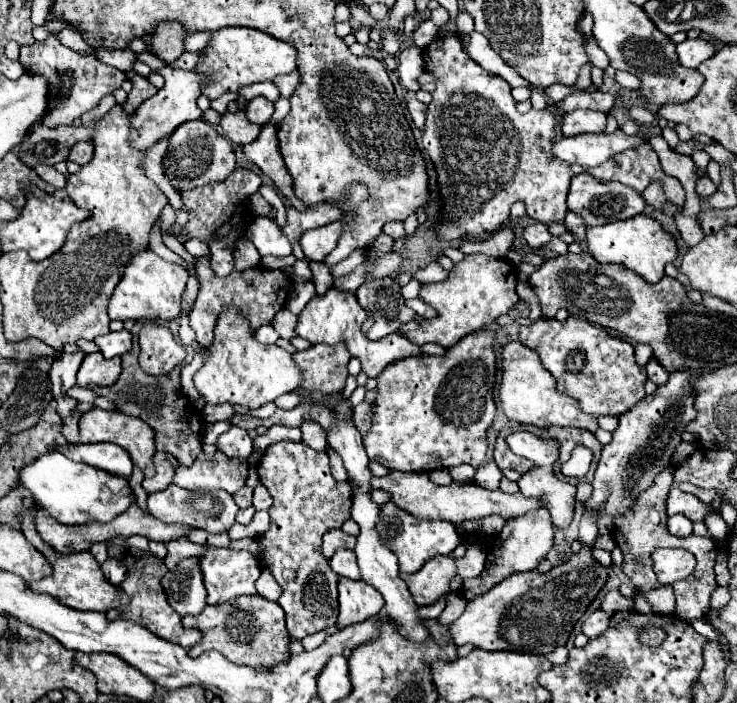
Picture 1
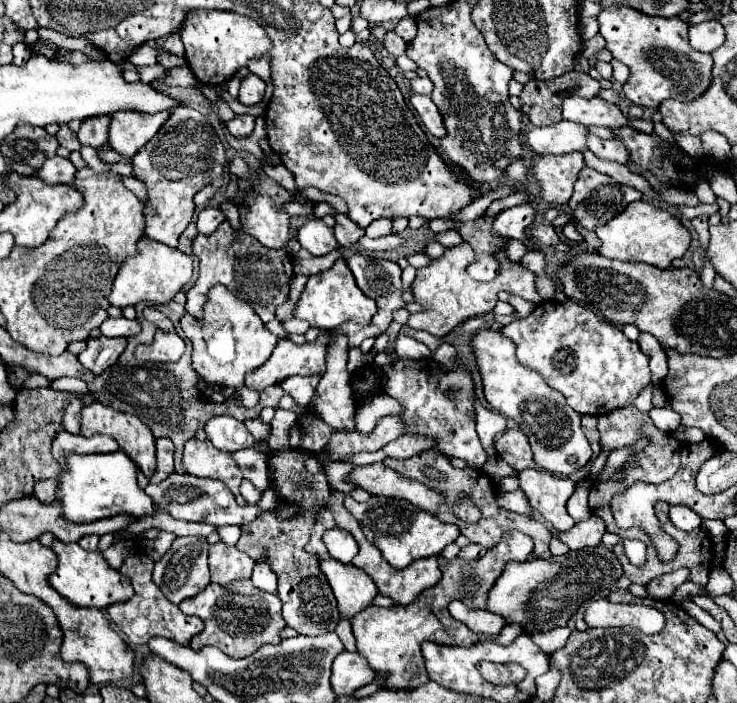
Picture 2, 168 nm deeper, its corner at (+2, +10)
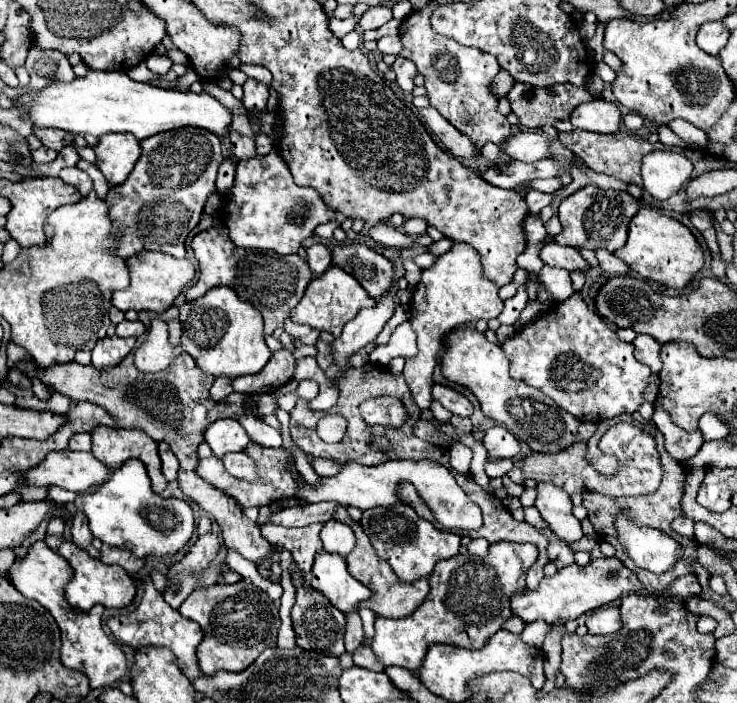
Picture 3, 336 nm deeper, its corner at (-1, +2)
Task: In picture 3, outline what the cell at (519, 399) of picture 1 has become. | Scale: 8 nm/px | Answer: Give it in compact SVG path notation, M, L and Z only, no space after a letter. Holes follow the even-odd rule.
M454 328L454 332L448 332L444 336L444 344L446 344L446 352L440 358L442 376L448 382L468 388L478 398L482 412L488 418L506 426L520 440L524 440L534 452L552 452L552 442L562 436L566 436L564 438L566 442L560 446L560 450L572 444L580 420L576 420L572 414L564 412L562 408L558 408L554 400L550 400L540 390L530 388L520 380L512 380L508 374L510 364L498 344L488 342L486 336L476 332L474 328Z

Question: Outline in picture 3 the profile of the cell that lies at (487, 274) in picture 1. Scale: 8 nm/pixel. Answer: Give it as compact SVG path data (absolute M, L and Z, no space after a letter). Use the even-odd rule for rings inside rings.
M454 242L452 248L434 260L434 264L422 270L422 278L414 288L412 302L410 302L410 324L418 338L418 354L414 358L406 359L403 376L412 392L414 402L428 410L432 404L432 370L438 364L438 354L442 350L442 336L464 324L476 322L480 318L490 320L502 312L504 304L498 298L498 286L492 280L482 276L482 264L478 260L478 252L474 252L468 244Z

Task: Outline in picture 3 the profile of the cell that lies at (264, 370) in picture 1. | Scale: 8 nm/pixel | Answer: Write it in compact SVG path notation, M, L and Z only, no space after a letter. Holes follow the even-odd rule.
M218 286L198 300L186 300L180 306L180 324L180 348L198 362L204 374L212 374L216 378L258 374L272 356L264 342L262 314L252 304L242 302L232 288Z

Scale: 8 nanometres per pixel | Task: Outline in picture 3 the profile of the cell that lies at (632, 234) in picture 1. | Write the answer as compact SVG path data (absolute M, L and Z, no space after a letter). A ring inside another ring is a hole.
M642 206L640 212L632 218L628 228L628 240L624 248L616 252L616 256L622 258L634 274L678 290L682 290L704 264L704 252L694 234L678 220L650 206Z

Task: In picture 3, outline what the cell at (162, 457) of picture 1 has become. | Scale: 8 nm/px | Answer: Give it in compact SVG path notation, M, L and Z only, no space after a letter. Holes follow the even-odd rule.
M158 442L158 452L162 458L162 474L168 482L176 480L178 476L178 458L174 456L174 452L170 452L170 446L166 442Z

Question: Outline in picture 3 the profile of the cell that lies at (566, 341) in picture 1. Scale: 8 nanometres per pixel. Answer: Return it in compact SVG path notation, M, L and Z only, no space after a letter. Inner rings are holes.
M580 294L558 302L530 328L502 344L510 360L510 376L542 390L558 406L584 422L598 422L618 414L632 414L644 402L642 392L650 368L634 360L634 346L618 340L608 322L592 312Z

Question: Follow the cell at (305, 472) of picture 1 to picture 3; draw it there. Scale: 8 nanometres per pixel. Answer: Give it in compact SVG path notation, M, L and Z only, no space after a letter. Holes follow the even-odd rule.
M296 568L292 574L292 582L296 586L296 604L292 608L292 626L296 632L296 646L302 650L312 650L312 652L322 652L326 656L342 656L344 650L344 626L346 626L346 616L330 604L320 592L312 590L308 592L302 588L302 572Z

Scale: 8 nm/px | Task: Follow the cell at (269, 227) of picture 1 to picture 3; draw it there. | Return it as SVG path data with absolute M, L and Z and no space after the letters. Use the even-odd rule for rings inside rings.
M276 150L268 156L238 162L234 184L224 194L222 216L234 244L242 248L274 250L278 254L296 254L302 240L310 238L318 224L336 220L336 212L324 204L314 188L294 184L288 164Z

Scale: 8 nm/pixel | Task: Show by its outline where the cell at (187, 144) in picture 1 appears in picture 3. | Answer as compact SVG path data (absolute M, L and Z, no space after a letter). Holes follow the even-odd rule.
M178 128L178 132L162 132L142 140L140 148L142 154L128 180L104 198L114 224L112 234L120 234L116 254L128 258L142 250L156 250L184 258L186 236L200 222L206 198L216 192L216 172L224 160L222 142L202 128Z

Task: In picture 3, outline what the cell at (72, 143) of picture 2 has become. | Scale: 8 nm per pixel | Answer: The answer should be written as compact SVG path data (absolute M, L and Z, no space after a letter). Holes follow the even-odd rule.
M32 126L32 134L34 134L44 146L60 152L60 150L62 150L62 138L64 138L66 132L58 130L58 128L34 128L34 126Z

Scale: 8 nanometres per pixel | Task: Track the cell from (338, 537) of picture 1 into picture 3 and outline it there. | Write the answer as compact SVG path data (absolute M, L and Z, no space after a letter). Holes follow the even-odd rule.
M264 524L262 536L272 544L288 550L296 562L296 566L304 572L304 576L310 574L314 554L322 550L320 540L322 524L308 524L304 528L284 528L278 524Z

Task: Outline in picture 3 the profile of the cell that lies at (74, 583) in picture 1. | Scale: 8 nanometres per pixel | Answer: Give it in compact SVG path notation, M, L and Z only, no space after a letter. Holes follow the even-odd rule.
M62 518L50 520L44 542L54 552L64 556L70 562L70 566L74 568L74 578L66 586L66 600L70 602L70 606L74 606L78 610L90 610L94 604L102 604L106 608L124 608L132 602L132 598L136 594L136 586L134 586L134 580L128 576L128 572L122 570L120 566L106 566L100 560L90 558L88 552L78 548L74 542L64 542L64 520Z

